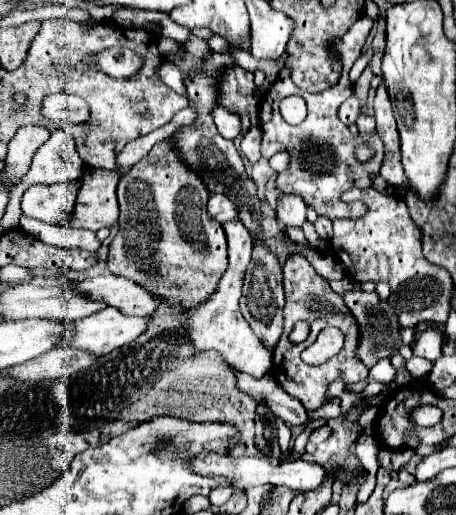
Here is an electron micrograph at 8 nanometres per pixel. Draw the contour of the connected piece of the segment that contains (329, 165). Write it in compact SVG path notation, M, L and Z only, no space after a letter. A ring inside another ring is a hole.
M360 16L360 20L356 20L356 24L352 24L352 28L342 38L334 40L332 52L338 58L341 58L342 73L340 80L332 88L328 88L320 94L302 92L300 88L294 86L290 72L284 66L280 70L278 80L262 96L262 102L260 102L260 128L262 128L262 134L264 134L262 136L262 156L270 158L278 150L290 150L292 152L292 162L290 162L288 170L278 174L276 186L282 192L302 196L308 206L316 208L319 216L328 216L330 220L334 218L332 216L334 210L328 210L328 204L332 206L332 204L340 202L342 192L346 192L352 186L368 188L372 176L380 170L380 162L382 162L382 140L376 134L364 136L364 138L352 136L352 144L348 144L348 126L342 124L337 116L339 106L353 94L353 84L349 79L350 68L356 62L356 58L362 54L362 46L366 44L366 38L368 38L372 26L374 26L374 22L368 16ZM288 94L300 94L308 104L308 116L298 126L290 126L288 122L284 122L280 108L278 108L282 98L288 96ZM360 144L368 144L370 148L374 148L374 156L368 162L358 162L356 156L354 156L354 150Z

